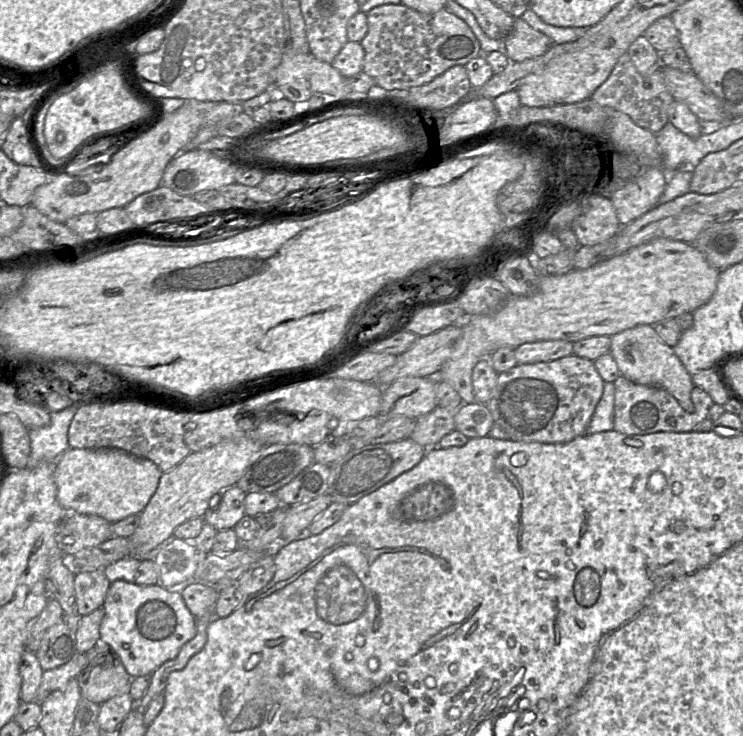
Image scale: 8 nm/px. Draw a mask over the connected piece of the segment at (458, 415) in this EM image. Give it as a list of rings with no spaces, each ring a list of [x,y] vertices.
[[[463,403],[454,415],[455,429],[468,439],[488,436],[494,424],[485,404]]]

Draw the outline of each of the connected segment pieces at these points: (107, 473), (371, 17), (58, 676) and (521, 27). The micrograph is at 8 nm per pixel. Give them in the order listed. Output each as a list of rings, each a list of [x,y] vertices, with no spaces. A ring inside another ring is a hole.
[[[69,448],[56,461],[57,500],[66,512],[100,516],[110,523],[139,515],[159,484],[162,471],[152,461],[117,448]]]
[[[384,4],[367,15],[368,32],[360,42],[364,51],[362,71],[386,89],[408,89],[432,81],[455,65],[466,65],[482,54],[470,27],[446,8],[434,14],[420,13],[404,4]]]
[[[76,652],[66,664],[44,671],[37,692],[37,702],[41,703],[50,693],[64,688],[71,679],[77,678],[85,669],[87,663],[88,653]]]
[[[520,17],[515,18],[512,30],[504,42],[505,55],[515,62],[539,57],[553,45],[548,36],[532,28]]]

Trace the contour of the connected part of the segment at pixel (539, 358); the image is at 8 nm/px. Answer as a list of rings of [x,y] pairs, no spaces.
[[[549,340],[524,343],[515,349],[518,365],[551,362],[573,354],[573,343]]]

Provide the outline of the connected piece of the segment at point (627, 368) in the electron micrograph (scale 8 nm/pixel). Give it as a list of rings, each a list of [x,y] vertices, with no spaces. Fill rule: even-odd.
[[[639,325],[611,336],[609,352],[618,366],[620,376],[635,384],[662,388],[675,397],[684,410],[694,411],[691,392],[695,386],[692,375],[673,348],[660,340],[651,325]]]

